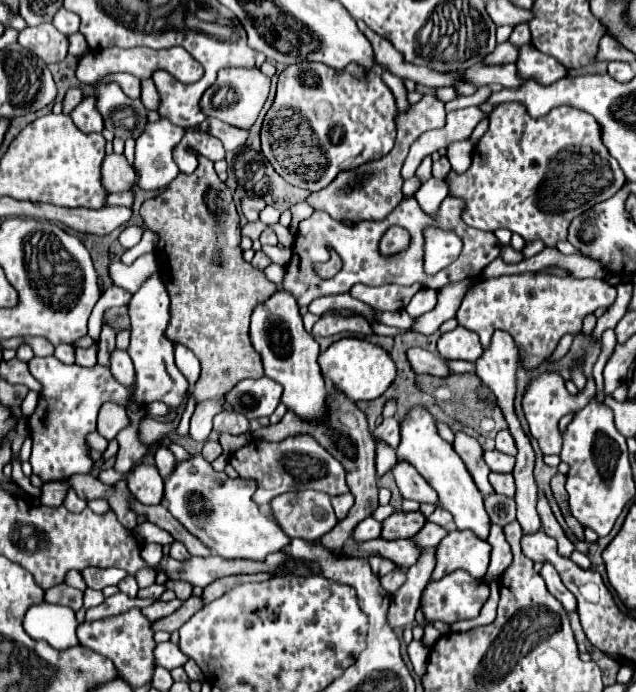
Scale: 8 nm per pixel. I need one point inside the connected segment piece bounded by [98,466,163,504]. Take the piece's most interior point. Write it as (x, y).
(146, 485)

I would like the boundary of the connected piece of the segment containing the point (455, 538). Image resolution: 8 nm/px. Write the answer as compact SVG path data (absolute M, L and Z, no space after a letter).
M453 530L435 548L437 562L431 578L439 580L453 570L465 570L473 578L483 578L489 564L489 552L491 546L471 530Z

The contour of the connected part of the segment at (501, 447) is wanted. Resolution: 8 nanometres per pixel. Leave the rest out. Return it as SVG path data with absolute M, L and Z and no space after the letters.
M499 430L495 442L497 442L497 450L499 452L509 454L509 456L517 454L517 448L515 448L515 442L513 442L513 436L509 434L509 430Z

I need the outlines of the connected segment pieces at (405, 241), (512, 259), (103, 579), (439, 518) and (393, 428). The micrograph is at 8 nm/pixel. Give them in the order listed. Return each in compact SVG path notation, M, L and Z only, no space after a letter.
M391 226L383 234L383 238L379 242L379 250L383 256L393 256L393 254L397 254L397 250L409 248L409 242L411 242L411 238L409 238L409 232L405 228Z
M501 245L501 256L506 263L514 264L523 260L523 254L520 251L514 250L509 245Z
M85 568L81 572L87 588L93 588L93 590L103 590L105 586L109 584L117 584L121 578L125 578L125 570L117 570L117 568L107 568L107 570L101 570L101 568Z
M437 506L435 512L427 520L429 522L435 522L435 524L441 524L441 526L449 526L451 524L451 514L447 510L443 510L441 506Z
M393 416L393 418L387 418L387 420L383 420L379 426L377 426L377 430L373 432L373 436L375 438L379 438L379 440L385 440L391 448L397 448L399 446L399 420Z

